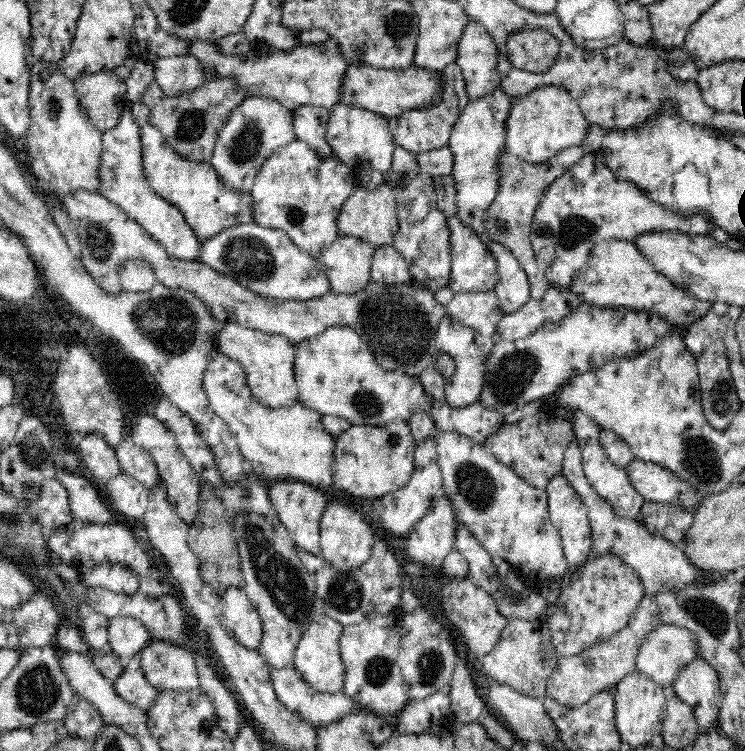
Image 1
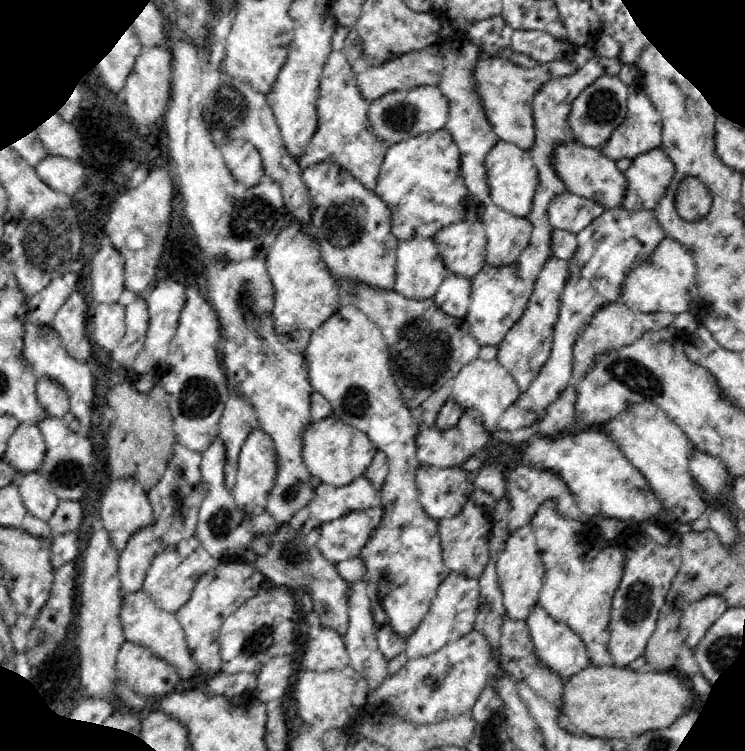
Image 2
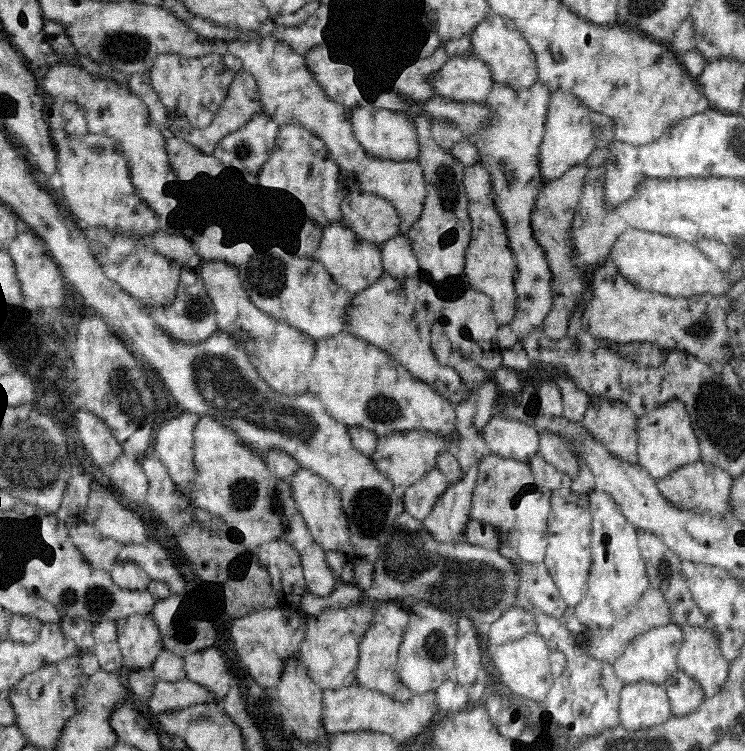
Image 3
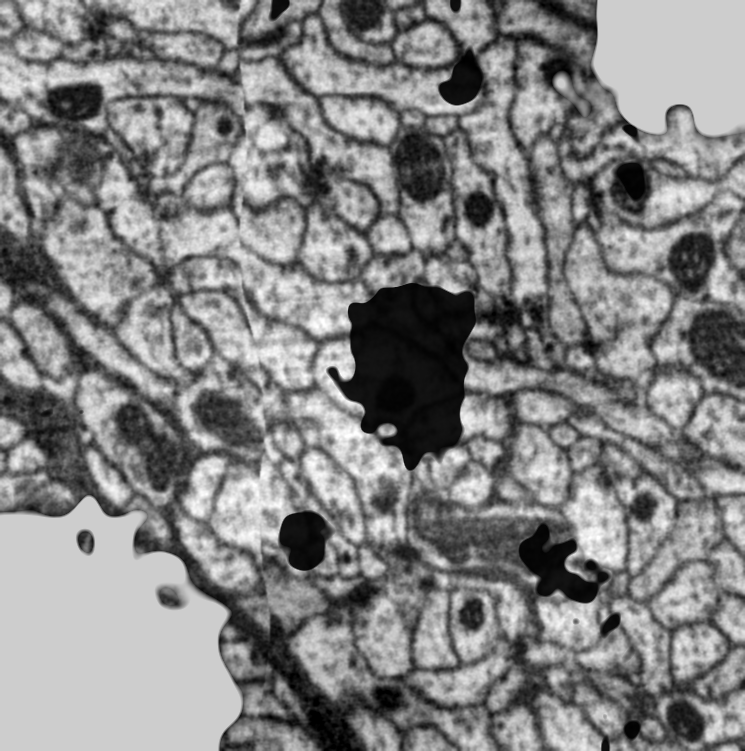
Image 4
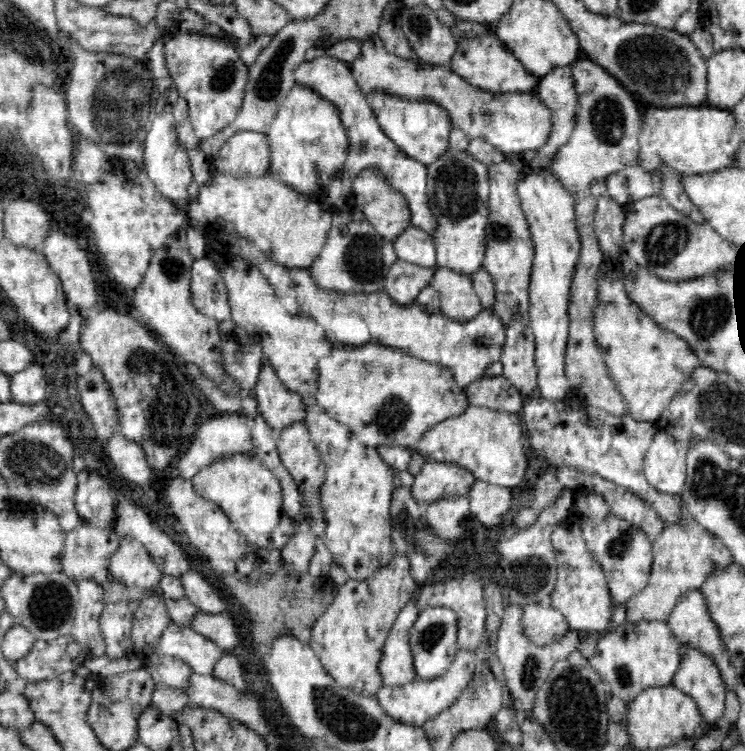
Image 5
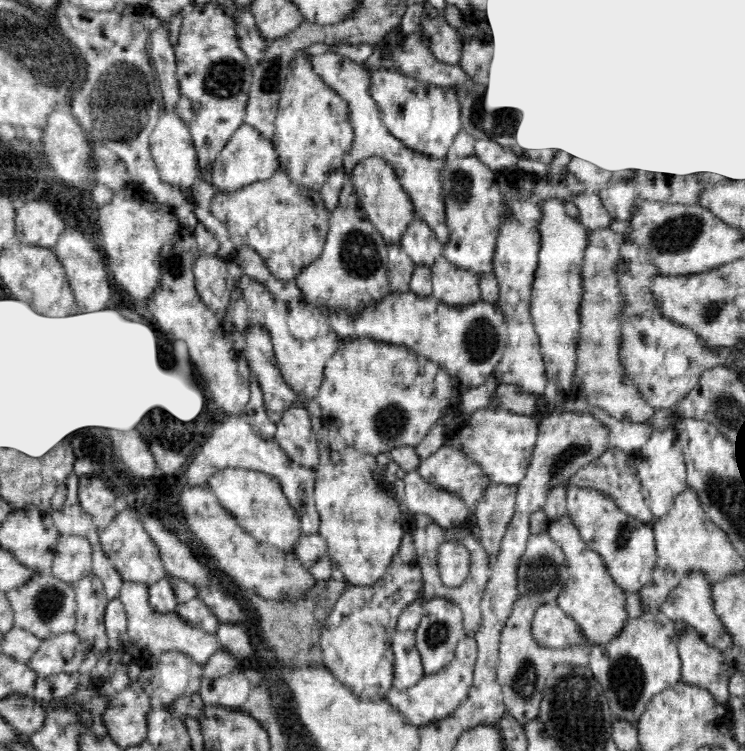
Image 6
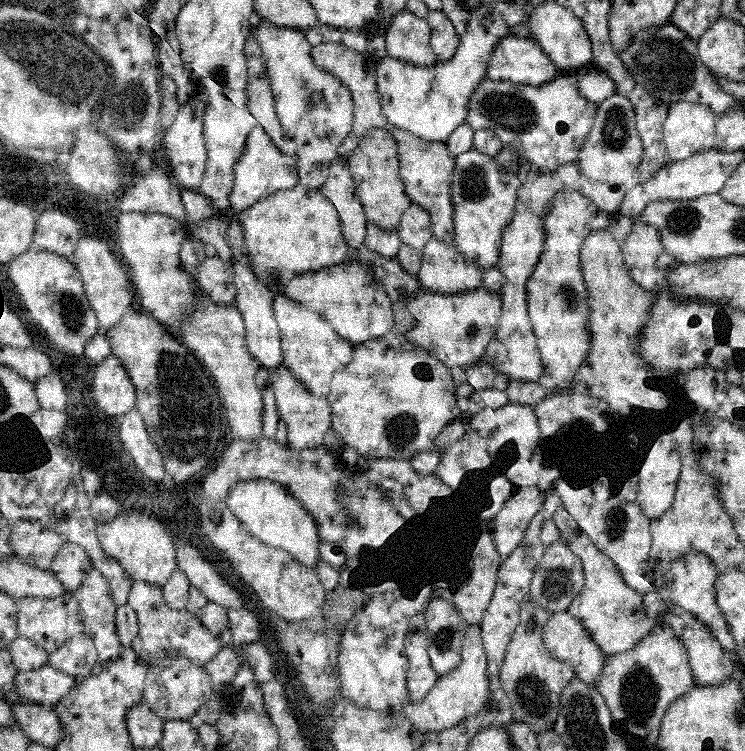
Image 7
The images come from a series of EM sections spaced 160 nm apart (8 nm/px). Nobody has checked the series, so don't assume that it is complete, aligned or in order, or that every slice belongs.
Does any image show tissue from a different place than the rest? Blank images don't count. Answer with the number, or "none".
none

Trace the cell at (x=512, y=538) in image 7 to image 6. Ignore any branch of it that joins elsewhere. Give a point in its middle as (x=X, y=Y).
(x=496, y=508)

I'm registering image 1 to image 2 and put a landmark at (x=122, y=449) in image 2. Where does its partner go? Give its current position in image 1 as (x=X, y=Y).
(x=211, y=580)

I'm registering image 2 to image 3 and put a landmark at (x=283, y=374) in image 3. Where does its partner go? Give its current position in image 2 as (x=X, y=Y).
(x=300, y=322)

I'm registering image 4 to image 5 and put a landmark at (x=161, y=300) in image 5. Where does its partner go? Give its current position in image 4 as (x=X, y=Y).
(x=152, y=347)

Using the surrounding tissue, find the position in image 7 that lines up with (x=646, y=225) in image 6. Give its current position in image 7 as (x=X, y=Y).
(x=639, y=218)

